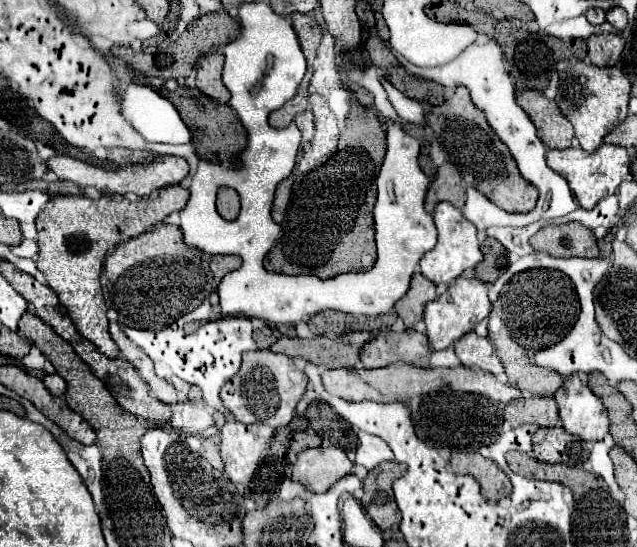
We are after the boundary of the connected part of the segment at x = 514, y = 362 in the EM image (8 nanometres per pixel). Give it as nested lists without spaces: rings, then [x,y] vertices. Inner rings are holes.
[[[499,299],[493,303],[493,309],[489,313],[489,337],[497,349],[497,355],[499,359],[503,361],[505,365],[505,373],[509,377],[509,383],[521,391],[527,391],[527,393],[533,393],[533,395],[555,395],[559,391],[559,385],[563,385],[563,377],[551,369],[543,369],[543,367],[537,367],[531,363],[527,351],[513,341],[513,337],[509,335],[509,329],[507,329],[507,323],[503,319],[503,307],[499,305]]]

